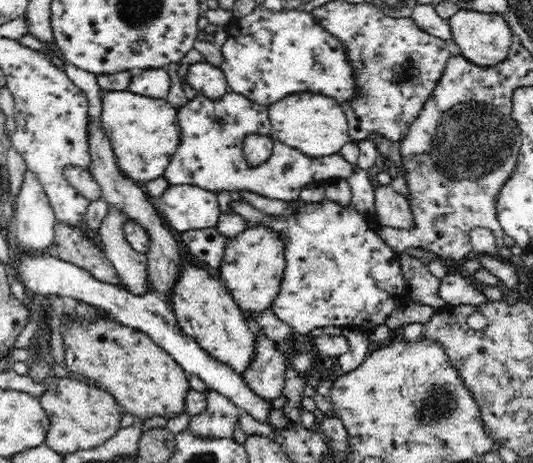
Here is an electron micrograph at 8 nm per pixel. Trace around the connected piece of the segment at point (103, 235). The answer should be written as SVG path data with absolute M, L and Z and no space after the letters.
M109 205L107 214L97 230L104 245L106 257L115 266L120 280L134 295L148 293L149 273L147 256L136 251L125 238L124 224L127 215L117 207Z

